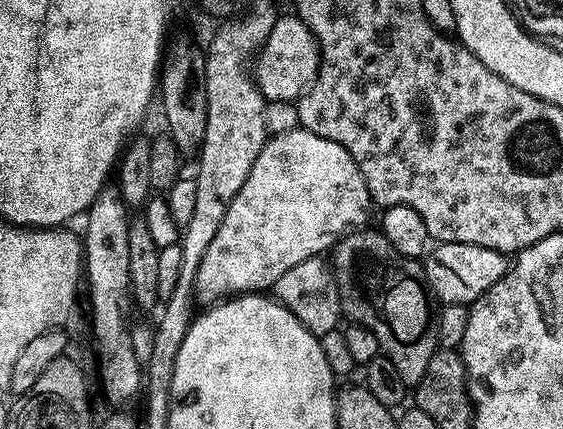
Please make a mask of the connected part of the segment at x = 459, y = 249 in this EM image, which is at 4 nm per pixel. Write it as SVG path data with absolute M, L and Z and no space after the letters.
M443 241L435 244L425 254L424 268L431 294L437 300L439 297L439 302L469 307L504 276L508 268L508 257L507 254L488 247Z

